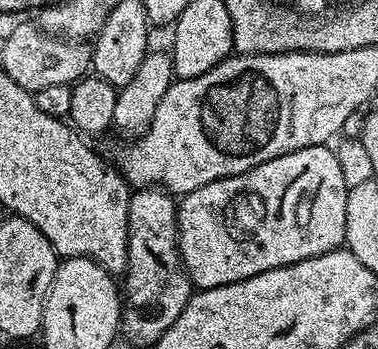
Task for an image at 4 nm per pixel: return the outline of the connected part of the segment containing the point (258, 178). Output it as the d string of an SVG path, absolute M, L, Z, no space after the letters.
M318 144L305 150L281 154L269 162L261 162L261 166L209 182L209 186L201 186L187 193L177 204L179 253L187 277L196 289L216 288L344 247L348 191L334 151L327 144Z

